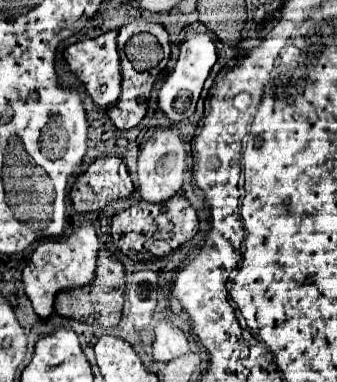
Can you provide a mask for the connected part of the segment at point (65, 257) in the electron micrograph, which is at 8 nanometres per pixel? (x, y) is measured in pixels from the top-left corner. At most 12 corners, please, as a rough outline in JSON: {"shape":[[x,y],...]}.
{"shape":[[93,222],[67,240],[43,240],[23,268],[41,320],[55,296],[93,282]]}

